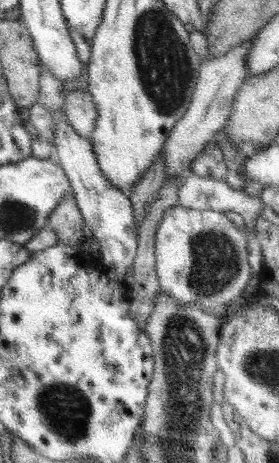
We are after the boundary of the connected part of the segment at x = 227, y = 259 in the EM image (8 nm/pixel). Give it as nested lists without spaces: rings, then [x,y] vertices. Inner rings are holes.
[[[179,203],[166,211],[156,236],[155,270],[162,292],[183,304],[198,303],[202,311],[216,313],[219,307],[229,304],[232,299],[240,297],[252,277],[248,264],[248,239],[245,230],[239,229],[223,212],[196,210],[181,206]]]

